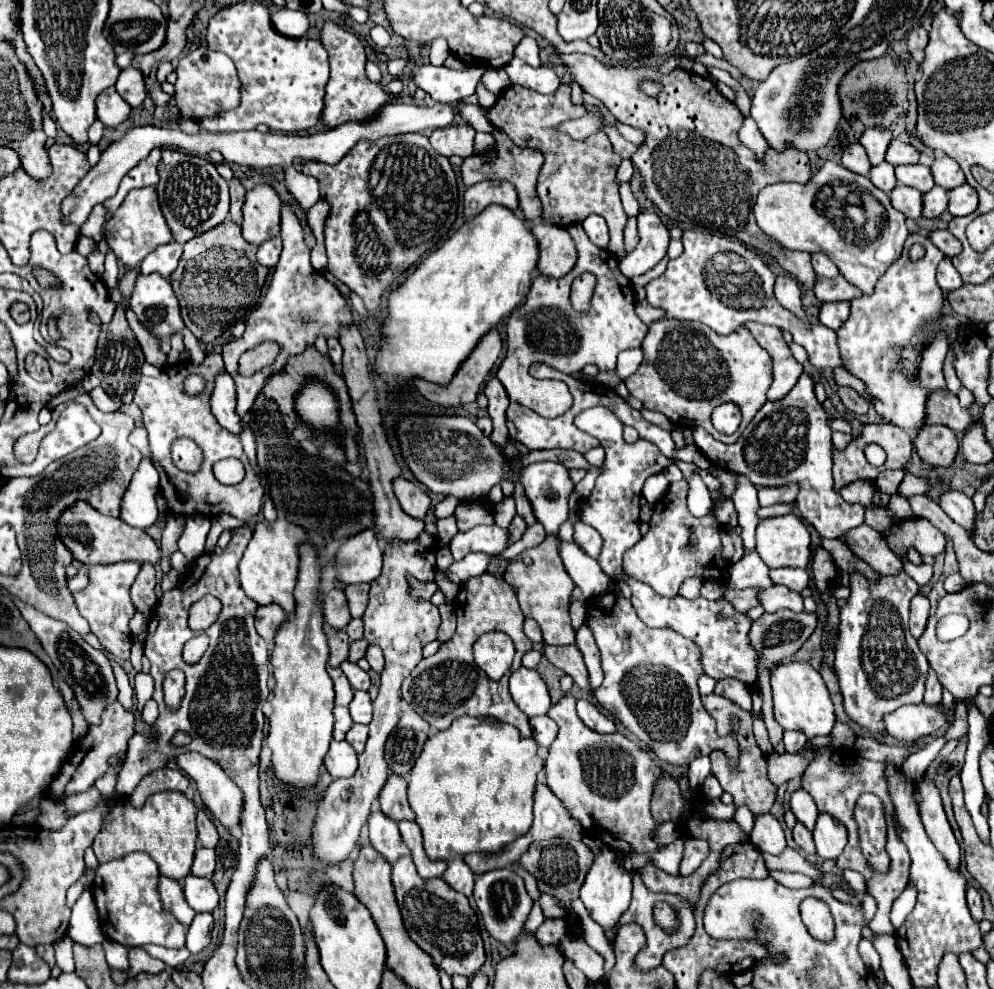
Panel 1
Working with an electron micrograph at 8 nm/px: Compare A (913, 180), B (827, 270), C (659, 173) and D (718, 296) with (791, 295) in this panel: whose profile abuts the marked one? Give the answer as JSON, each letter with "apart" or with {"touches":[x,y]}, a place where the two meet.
{"A":"apart","B":"apart","C":{"touches":[795,277]},"D":{"touches":[781,304]}}

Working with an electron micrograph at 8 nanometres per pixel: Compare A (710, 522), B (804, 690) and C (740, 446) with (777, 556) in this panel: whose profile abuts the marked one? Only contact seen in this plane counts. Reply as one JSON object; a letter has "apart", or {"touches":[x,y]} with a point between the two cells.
{"A":"apart","B":"apart","C":{"touches":[800,517]}}

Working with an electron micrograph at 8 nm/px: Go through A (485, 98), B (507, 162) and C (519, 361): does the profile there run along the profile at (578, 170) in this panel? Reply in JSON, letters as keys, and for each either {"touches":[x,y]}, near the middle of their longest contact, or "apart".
{"A":{"touches":[492,105]},"B":{"touches":[540,169]},"C":{"touches":[612,254]}}

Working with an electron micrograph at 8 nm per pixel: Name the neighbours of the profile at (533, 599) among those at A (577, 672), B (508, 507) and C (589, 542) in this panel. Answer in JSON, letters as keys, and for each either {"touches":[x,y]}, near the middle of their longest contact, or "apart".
{"A":{"touches":[561,646]},"B":"apart","C":"apart"}

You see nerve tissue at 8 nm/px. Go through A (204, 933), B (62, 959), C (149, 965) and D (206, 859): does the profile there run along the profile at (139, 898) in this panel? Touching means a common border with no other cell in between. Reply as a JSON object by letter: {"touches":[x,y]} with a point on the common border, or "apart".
{"A":{"touches":[185,937]},"B":"apart","C":{"touches":[135,947]},"D":"apart"}

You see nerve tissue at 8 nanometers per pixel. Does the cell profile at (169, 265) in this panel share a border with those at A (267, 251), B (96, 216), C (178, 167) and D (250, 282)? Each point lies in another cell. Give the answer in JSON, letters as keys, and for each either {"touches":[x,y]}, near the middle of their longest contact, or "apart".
{"A":"apart","B":"apart","C":{"touches":[178,243]},"D":{"touches":[178,262]}}

